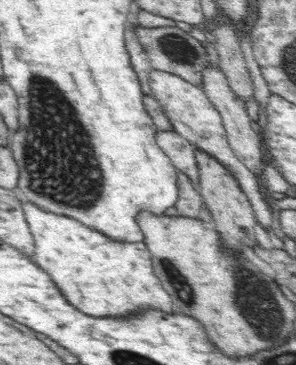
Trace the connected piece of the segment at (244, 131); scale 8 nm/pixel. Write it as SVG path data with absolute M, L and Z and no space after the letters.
M207 63L203 68L203 74L201 74L200 86L220 113L225 131L227 132L228 142L234 150L235 156L243 162L243 165L253 173L255 178L263 176L264 165L263 156L261 155L260 136L251 128L252 120L250 120L247 114L246 104L239 100L231 90L231 87L227 84L226 74L219 66Z

